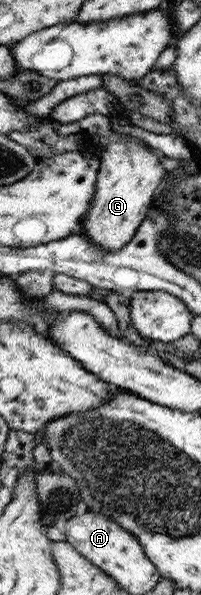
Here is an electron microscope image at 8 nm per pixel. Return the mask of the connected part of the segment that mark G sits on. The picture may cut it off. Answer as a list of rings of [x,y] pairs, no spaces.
[[[127,139],[105,144],[100,160],[98,184],[88,216],[84,215],[82,235],[88,236],[102,250],[116,252],[132,241],[140,224],[150,213],[151,202],[154,200],[164,173],[168,172],[164,162],[158,158],[159,152],[147,145]]]

